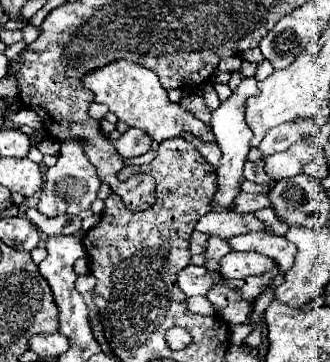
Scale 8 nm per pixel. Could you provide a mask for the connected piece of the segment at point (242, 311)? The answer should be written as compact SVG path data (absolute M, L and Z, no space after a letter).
M236 302L236 304L232 304L230 308L224 308L224 310L220 312L220 316L222 316L230 326L234 326L234 324L244 324L244 322L248 322L248 316L250 316L250 304L248 304L248 302Z

